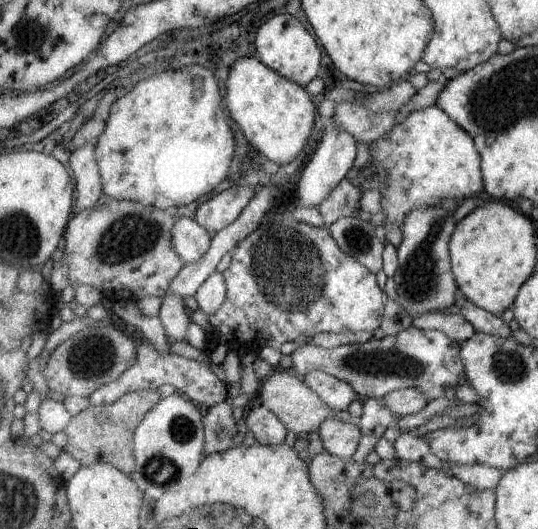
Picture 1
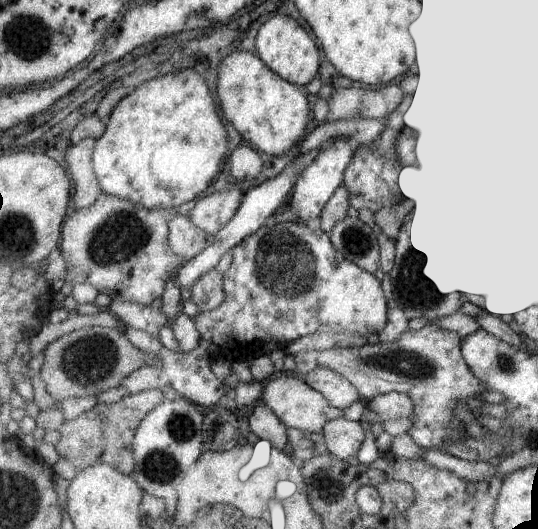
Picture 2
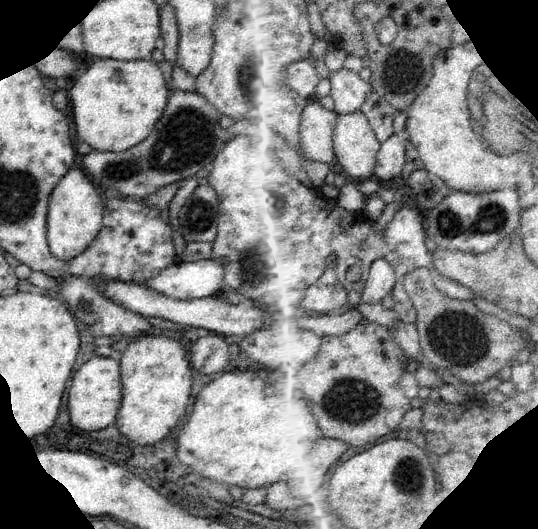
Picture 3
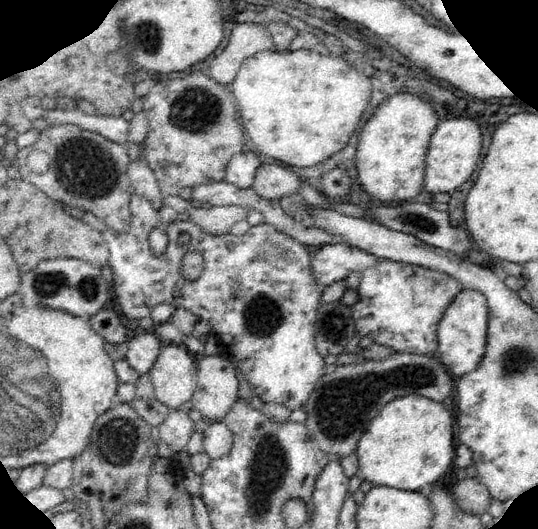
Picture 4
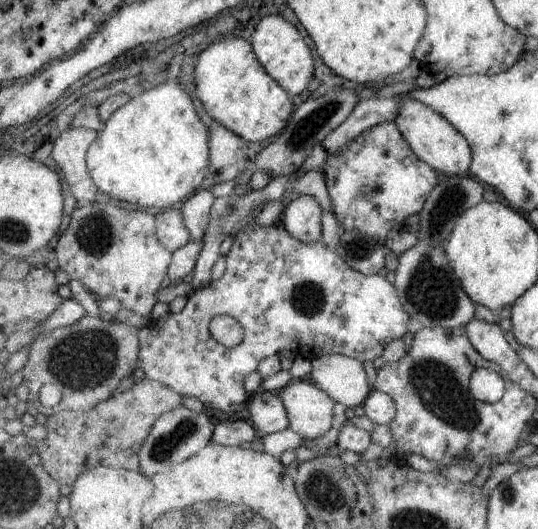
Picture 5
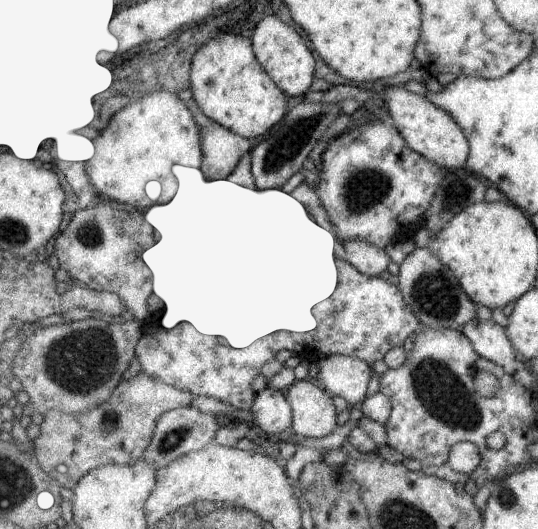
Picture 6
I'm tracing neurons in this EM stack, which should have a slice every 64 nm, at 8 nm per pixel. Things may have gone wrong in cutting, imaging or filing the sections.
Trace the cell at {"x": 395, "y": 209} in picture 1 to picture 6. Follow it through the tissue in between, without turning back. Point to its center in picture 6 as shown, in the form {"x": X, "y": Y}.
{"x": 430, "y": 129}

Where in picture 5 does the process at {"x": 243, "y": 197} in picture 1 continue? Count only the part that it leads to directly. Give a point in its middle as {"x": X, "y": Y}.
{"x": 197, "y": 211}

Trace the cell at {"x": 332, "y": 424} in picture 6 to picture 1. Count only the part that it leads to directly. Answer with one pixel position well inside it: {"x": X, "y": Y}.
{"x": 303, "y": 411}

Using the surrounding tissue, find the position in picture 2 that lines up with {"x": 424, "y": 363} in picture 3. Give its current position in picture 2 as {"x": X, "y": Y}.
{"x": 89, "y": 317}

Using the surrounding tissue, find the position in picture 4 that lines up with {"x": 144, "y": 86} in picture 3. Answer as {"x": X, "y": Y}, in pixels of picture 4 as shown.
{"x": 379, "y": 458}

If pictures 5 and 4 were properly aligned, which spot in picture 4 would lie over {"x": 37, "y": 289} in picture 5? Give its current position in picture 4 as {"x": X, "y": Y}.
{"x": 115, "y": 89}

